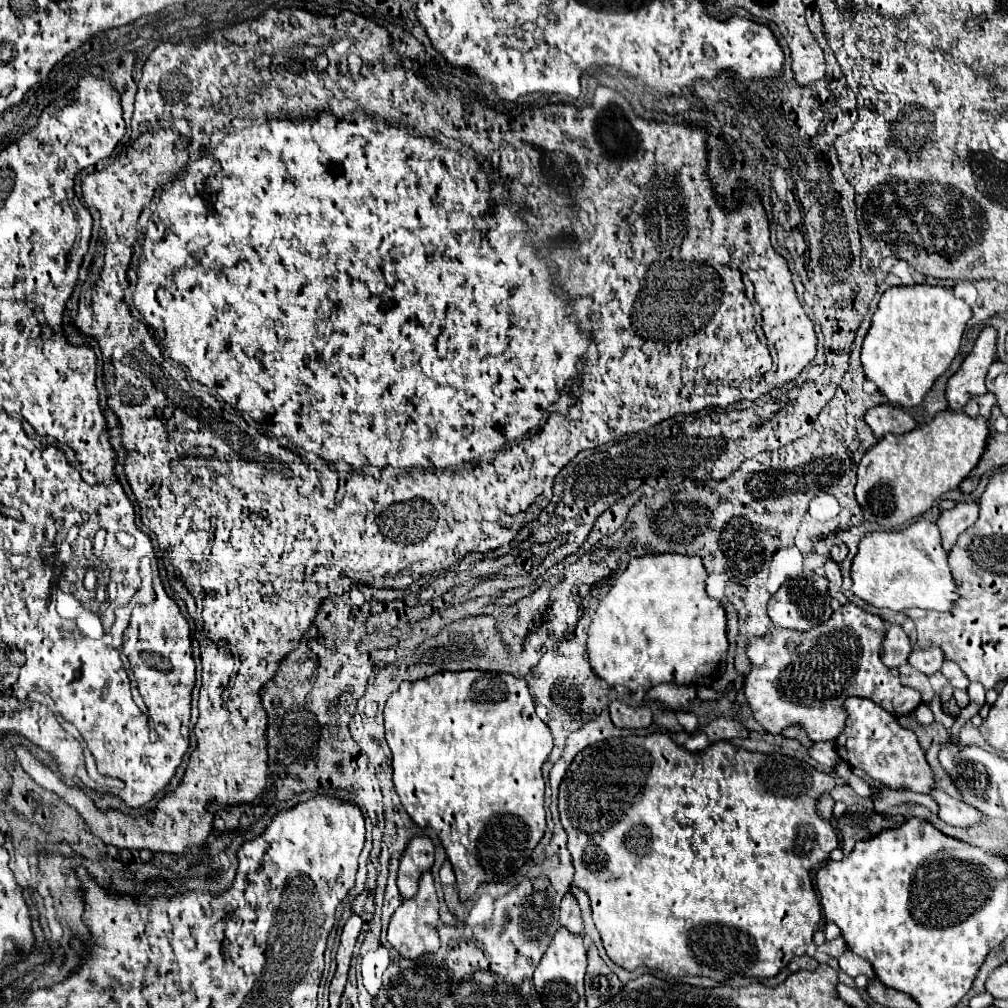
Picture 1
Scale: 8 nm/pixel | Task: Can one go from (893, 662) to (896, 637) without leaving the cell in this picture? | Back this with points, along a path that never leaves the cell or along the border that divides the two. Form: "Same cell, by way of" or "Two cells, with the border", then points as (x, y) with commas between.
Same cell, by way of (890, 650)

